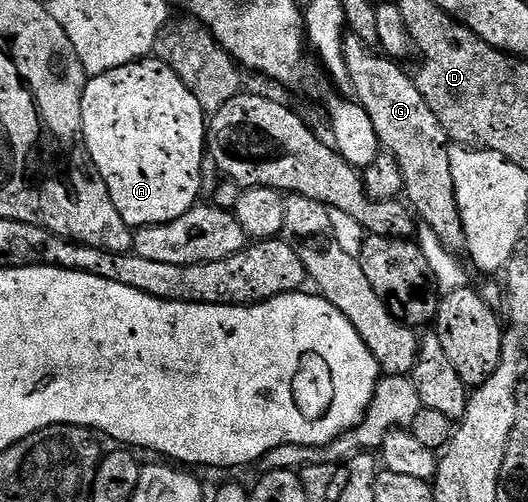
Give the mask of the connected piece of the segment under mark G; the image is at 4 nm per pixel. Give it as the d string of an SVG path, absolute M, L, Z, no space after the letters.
M352 34L346 35L345 70L348 83L353 83L352 95L356 103L367 110L367 118L371 118L371 126L375 126L375 134L384 151L399 162L405 183L404 195L414 213L422 221L425 219L424 223L435 230L446 248L457 250L464 245L465 231L457 205L455 182L451 178L451 141L431 106L427 106L423 94L419 94L416 79L410 73L408 76L400 66L396 59L378 54Z

